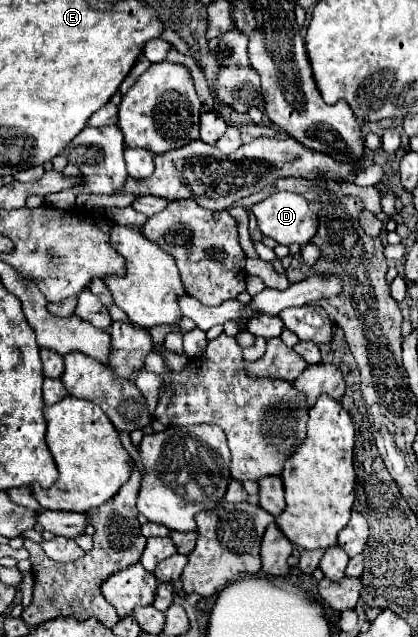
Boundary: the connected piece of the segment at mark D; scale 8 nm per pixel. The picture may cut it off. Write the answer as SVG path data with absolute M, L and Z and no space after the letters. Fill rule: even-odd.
M275 192L269 198L257 202L253 206L253 214L257 218L257 226L263 232L263 236L273 238L277 244L283 246L305 246L317 232L317 214L309 210L309 202L293 192Z

